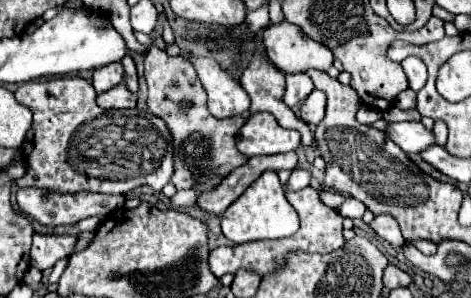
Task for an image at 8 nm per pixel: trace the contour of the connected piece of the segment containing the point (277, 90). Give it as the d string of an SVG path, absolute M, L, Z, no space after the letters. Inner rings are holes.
M255 54L251 64L241 76L241 86L251 98L249 112L269 112L277 118L277 122L283 128L293 128L301 132L301 144L311 146L313 144L313 132L307 124L303 124L289 106L283 102L285 92L285 74L277 70L273 64L269 64L261 54Z

